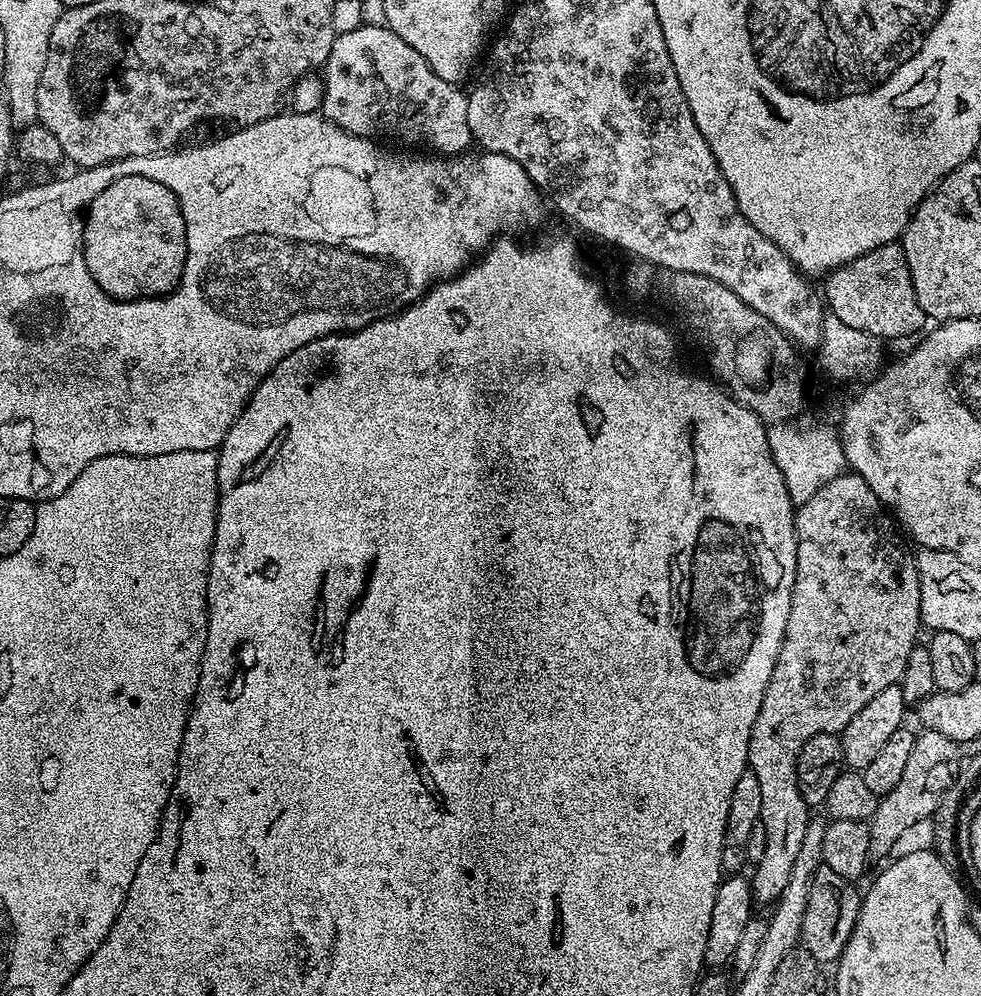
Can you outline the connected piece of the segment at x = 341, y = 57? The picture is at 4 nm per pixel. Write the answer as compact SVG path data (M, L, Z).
M361 23L360 28L349 32L341 31L328 55L328 61L322 65L324 82L324 107L322 114L342 130L352 132L355 136L364 136L367 140L401 140L404 144L425 144L433 148L433 153L444 158L451 158L469 151L474 141L470 130L470 118L466 118L468 98L465 89L459 84L446 82L438 78L434 70L410 46L402 42L398 34L384 24Z

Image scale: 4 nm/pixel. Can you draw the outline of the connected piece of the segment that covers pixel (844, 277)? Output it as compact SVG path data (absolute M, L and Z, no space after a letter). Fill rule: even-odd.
M899 243L863 252L841 268L833 268L825 280L828 281L824 284L824 292L822 288L822 296L827 311L846 322L846 326L854 326L854 330L869 332L881 341L889 342L914 335L926 323L922 306L918 306L914 294L914 282L906 266L904 249Z

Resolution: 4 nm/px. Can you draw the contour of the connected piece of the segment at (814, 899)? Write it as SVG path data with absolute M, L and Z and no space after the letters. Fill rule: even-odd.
M820 867L810 882L806 898L806 914L802 914L800 944L813 956L817 965L831 965L839 960L846 942L856 925L860 913L861 893L856 893L857 885L851 880L844 880L834 870Z

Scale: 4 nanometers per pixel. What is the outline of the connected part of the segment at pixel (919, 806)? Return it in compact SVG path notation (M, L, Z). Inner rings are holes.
M924 730L917 735L914 750L910 750L910 758L906 758L906 766L902 769L902 778L898 778L898 786L879 797L872 819L867 821L868 854L873 861L883 861L883 856L891 853L894 842L913 822L935 817L948 787L960 772L960 752L956 748L959 748L957 741L946 738L946 734Z

